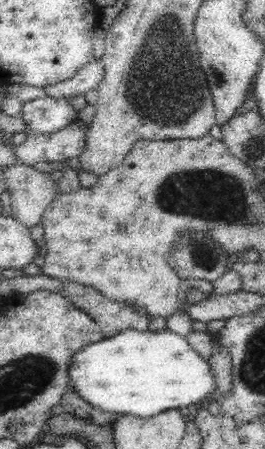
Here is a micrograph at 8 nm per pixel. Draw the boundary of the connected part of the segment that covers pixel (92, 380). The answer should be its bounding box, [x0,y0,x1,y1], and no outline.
[68,329,216,419]

